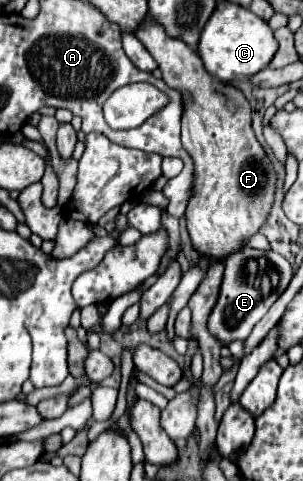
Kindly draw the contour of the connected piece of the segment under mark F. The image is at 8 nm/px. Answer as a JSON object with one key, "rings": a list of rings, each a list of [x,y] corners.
{"rings":[[[147,16],[147,20],[139,26],[135,34],[141,40],[141,44],[149,50],[149,54],[155,58],[155,62],[159,64],[165,84],[181,90],[183,94],[185,112],[183,112],[183,124],[181,124],[181,142],[183,142],[183,148],[193,158],[193,166],[195,166],[193,188],[191,188],[191,196],[189,196],[187,212],[185,212],[187,230],[189,230],[193,248],[201,256],[209,258],[209,262],[221,262],[227,256],[235,254],[235,250],[243,250],[247,246],[247,240],[265,226],[273,200],[275,200],[277,172],[271,160],[265,160],[267,154],[251,130],[251,108],[241,90],[213,78],[203,68],[203,62],[195,54],[195,50],[191,50],[181,40],[169,38],[165,30],[157,26],[157,22],[151,16]]]}

